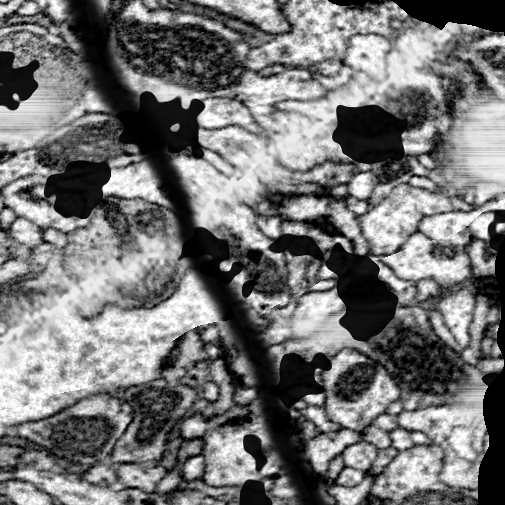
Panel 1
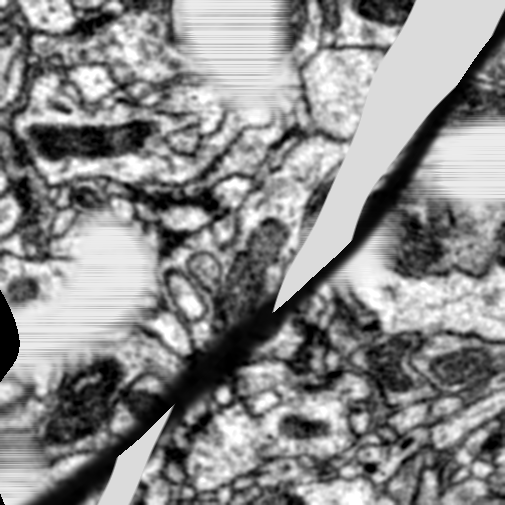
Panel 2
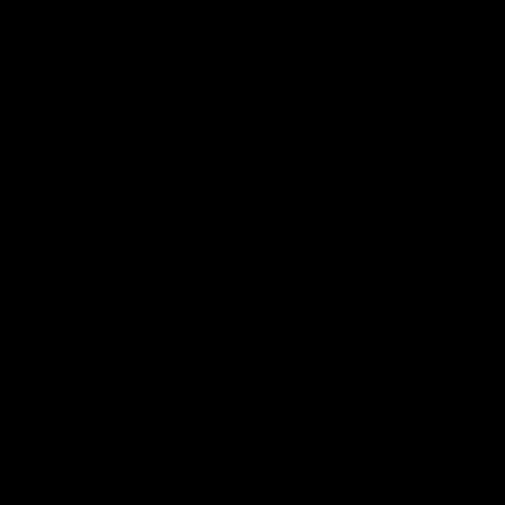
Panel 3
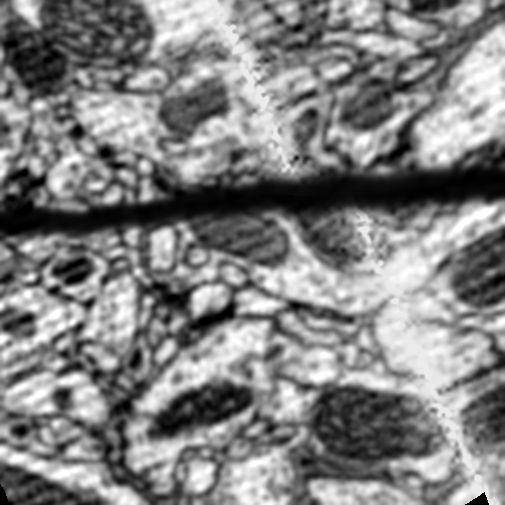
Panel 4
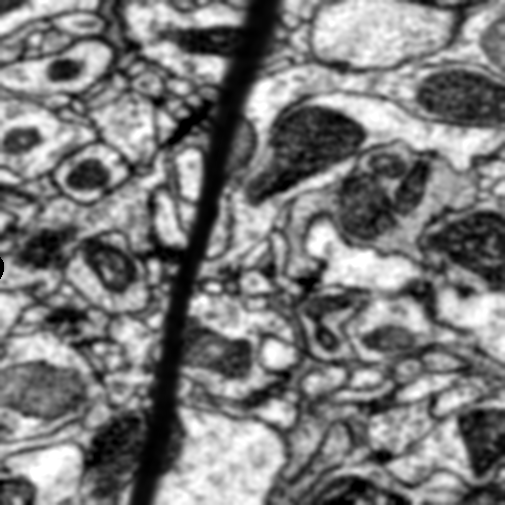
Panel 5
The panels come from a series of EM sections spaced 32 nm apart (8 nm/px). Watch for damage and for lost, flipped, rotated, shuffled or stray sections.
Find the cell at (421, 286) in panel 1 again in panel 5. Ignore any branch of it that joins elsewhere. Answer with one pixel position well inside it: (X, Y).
(43, 187)

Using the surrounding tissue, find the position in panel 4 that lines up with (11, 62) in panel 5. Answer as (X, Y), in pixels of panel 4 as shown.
(20, 416)

